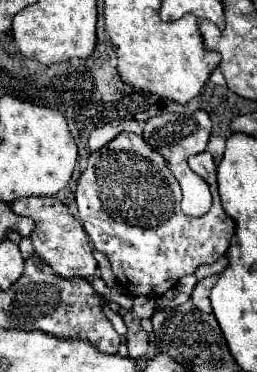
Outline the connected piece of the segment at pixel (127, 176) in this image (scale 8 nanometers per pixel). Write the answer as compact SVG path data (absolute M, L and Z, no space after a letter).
M119 133L105 147L81 155L87 161L79 177L75 201L79 219L93 241L93 247L107 255L119 285L131 295L161 295L177 285L185 275L191 275L199 265L215 263L225 255L235 225L227 219L219 193L217 169L207 151L191 156L189 167L203 177L213 193L213 207L205 217L189 217L181 211L181 187L169 171L161 153L153 151L141 135Z

